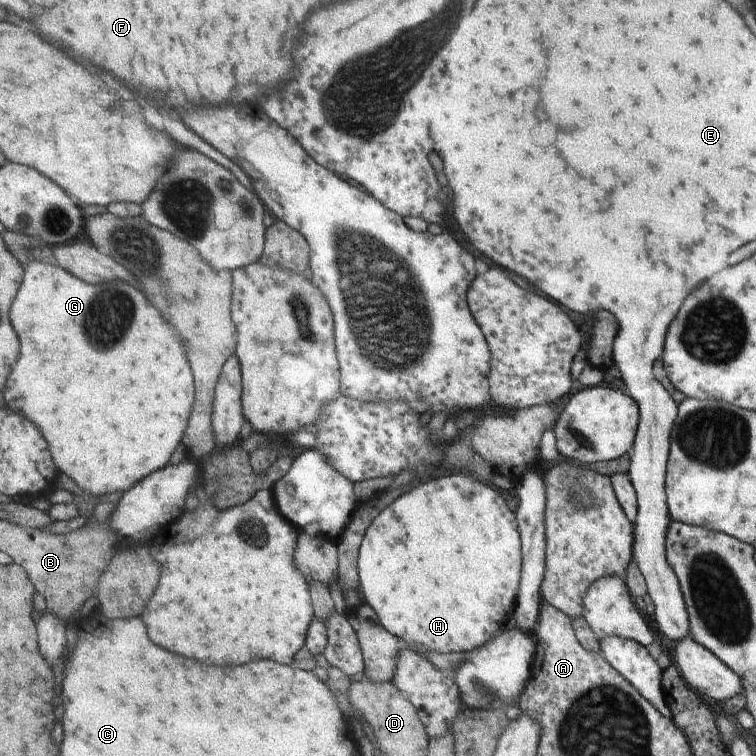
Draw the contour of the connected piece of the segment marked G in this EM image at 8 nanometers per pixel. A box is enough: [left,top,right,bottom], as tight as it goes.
[5,261,196,498]

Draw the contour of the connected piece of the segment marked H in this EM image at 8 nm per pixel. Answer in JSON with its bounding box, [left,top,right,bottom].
[358,472,522,652]

